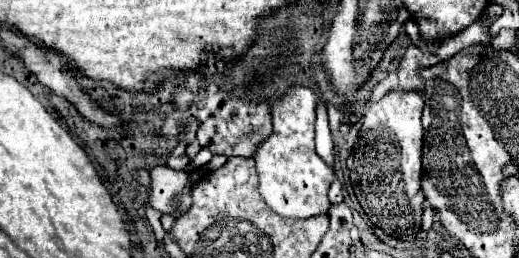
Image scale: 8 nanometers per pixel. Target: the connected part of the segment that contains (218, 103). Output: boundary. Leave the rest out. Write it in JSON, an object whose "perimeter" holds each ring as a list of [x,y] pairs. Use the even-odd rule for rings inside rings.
{"perimeter":[[[208,82],[204,86],[204,98],[206,98],[204,106],[196,110],[196,116],[200,120],[196,138],[200,146],[208,148],[212,154],[254,158],[254,146],[258,146],[258,142],[262,142],[262,138],[272,130],[268,104],[266,102],[250,104],[246,100],[234,100],[224,90],[220,90],[214,82]]]}

